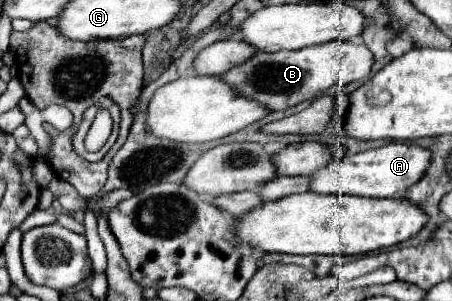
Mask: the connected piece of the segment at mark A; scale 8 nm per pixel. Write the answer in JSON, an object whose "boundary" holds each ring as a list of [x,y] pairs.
{"boundary":[[[389,143],[385,147],[369,149],[363,153],[347,155],[339,161],[331,161],[327,167],[323,167],[311,177],[311,189],[317,193],[339,193],[359,197],[403,197],[411,185],[423,179],[427,167],[431,165],[431,157],[431,149],[419,147],[415,143]]]}

